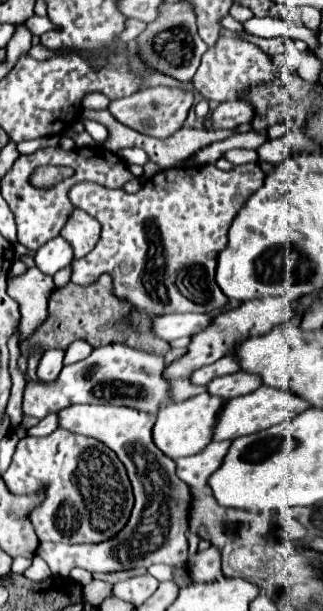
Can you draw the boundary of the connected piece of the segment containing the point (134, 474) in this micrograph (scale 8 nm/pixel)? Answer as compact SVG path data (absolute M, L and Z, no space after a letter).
M74 404L60 413L60 427L72 433L94 437L116 451L118 459L126 465L128 477L134 487L134 509L126 527L108 541L94 545L68 545L68 543L40 543L36 555L40 555L52 575L66 577L72 569L82 567L90 573L124 571L134 567L150 567L154 563L178 565L188 557L188 519L190 487L176 475L176 463L164 455L152 441L152 427L156 417L130 407L114 405Z

